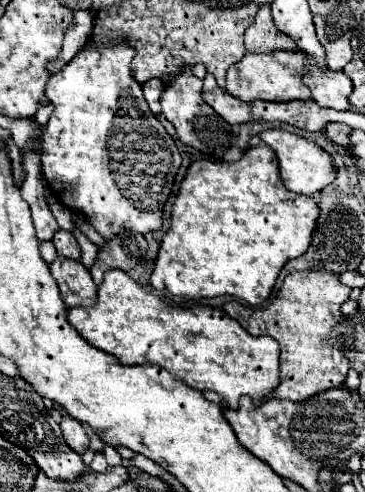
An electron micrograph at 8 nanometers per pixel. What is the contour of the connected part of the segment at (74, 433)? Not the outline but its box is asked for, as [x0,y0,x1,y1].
[60,416,88,454]

